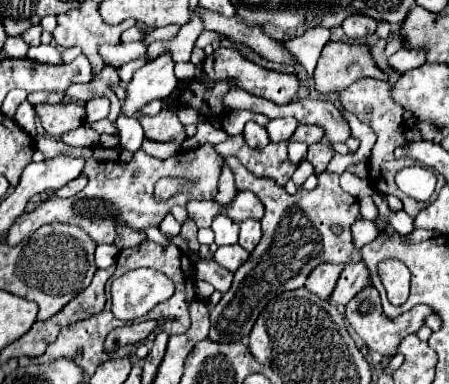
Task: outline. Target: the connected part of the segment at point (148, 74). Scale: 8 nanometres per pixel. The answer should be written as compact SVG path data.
M169 53L145 63L139 71L135 71L129 87L127 87L127 99L123 101L121 111L125 115L137 115L137 111L153 101L153 99L165 99L173 93L179 79L173 73L175 61Z

